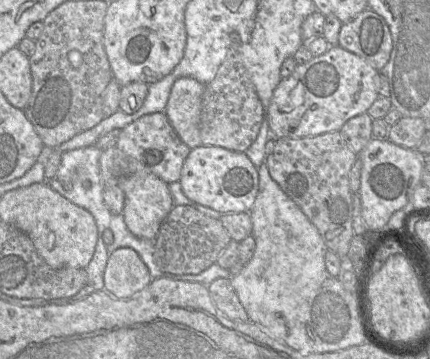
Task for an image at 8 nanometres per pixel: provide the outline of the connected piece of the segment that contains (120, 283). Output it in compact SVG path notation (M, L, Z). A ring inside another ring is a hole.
M122 247L108 258L104 290L117 298L127 298L144 289L152 279L138 253L130 247Z

